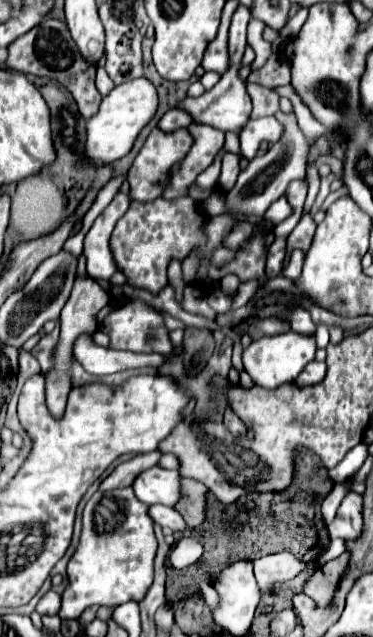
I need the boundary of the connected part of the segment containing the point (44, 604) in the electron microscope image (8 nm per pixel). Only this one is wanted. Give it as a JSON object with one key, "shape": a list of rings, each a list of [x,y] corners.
{"shape":[[[48,591],[48,593],[38,601],[38,605],[36,605],[36,611],[38,611],[40,615],[44,615],[44,613],[56,615],[58,609],[60,609],[60,595],[54,593],[54,591]]]}

